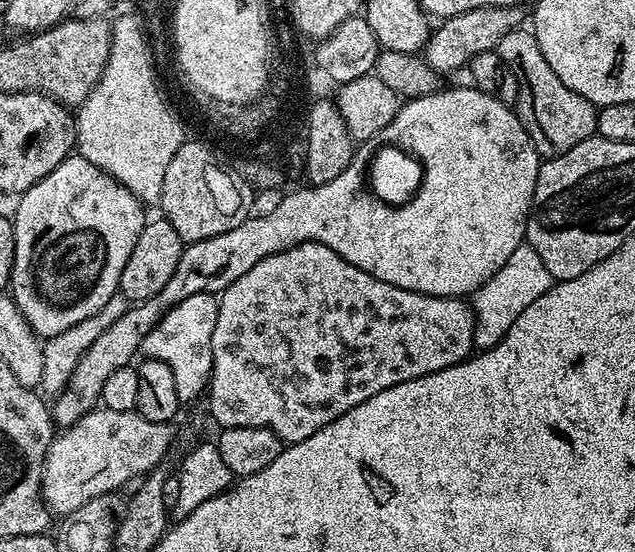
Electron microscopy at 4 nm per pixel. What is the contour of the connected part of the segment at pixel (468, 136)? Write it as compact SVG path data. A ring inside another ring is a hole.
M474 85L467 87L451 87L440 89L426 95L420 99L406 100L400 106L399 112L393 117L393 121L389 121L389 125L385 125L387 137L383 137L386 143L403 143L403 147L411 147L411 143L415 143L415 151L419 151L419 155L423 155L423 159L427 159L427 167L421 172L423 184L418 184L415 194L415 203L411 203L411 207L403 206L403 211L391 211L390 205L385 205L381 201L377 201L377 197L371 195L370 190L365 186L365 176L369 171L371 156L376 154L372 149L370 141L367 139L360 142L354 148L349 165L341 173L337 173L337 177L333 177L333 181L325 181L314 185L303 185L300 191L291 191L272 211L267 211L264 215L258 213L252 214L241 225L237 225L237 229L229 229L229 233L217 233L217 237L209 237L205 241L197 241L196 243L188 243L184 246L181 253L181 261L177 261L177 269L173 269L173 277L169 277L169 281L165 284L165 289L161 289L161 293L157 293L153 297L149 297L144 303L137 303L128 306L125 313L121 313L121 317L117 317L117 321L113 321L113 325L109 325L109 329L105 329L105 333L101 333L101 337L97 337L97 341L93 341L93 345L89 347L85 354L81 357L81 361L77 363L77 369L73 369L73 377L69 377L67 387L60 393L54 396L53 399L53 419L60 428L72 427L78 419L85 417L85 413L89 413L100 402L99 394L105 385L105 380L109 377L109 373L114 373L116 369L128 366L132 362L135 351L142 348L145 337L151 330L154 329L157 321L171 308L185 299L185 297L193 297L197 293L222 293L229 285L233 285L233 281L237 281L237 277L249 273L249 269L253 269L253 265L257 265L257 261L261 261L265 257L269 257L273 253L281 253L293 249L302 243L320 243L329 249L333 249L333 253L337 253L345 261L349 261L349 265L357 265L357 269L361 269L365 273L369 273L373 277L377 277L381 281L385 281L389 285L397 285L401 289L409 289L416 291L422 295L446 295L448 297L467 297L481 285L485 285L485 281L489 281L489 277L493 277L493 273L497 273L497 269L501 269L501 265L505 265L505 261L509 261L509 257L513 253L513 249L517 249L525 241L527 233L527 216L531 214L531 198L535 192L535 182L537 181L537 173L541 156L536 151L533 141L529 137L529 133L523 128L523 122L520 121L518 114L508 104L496 97L494 94L487 94L479 91Z

